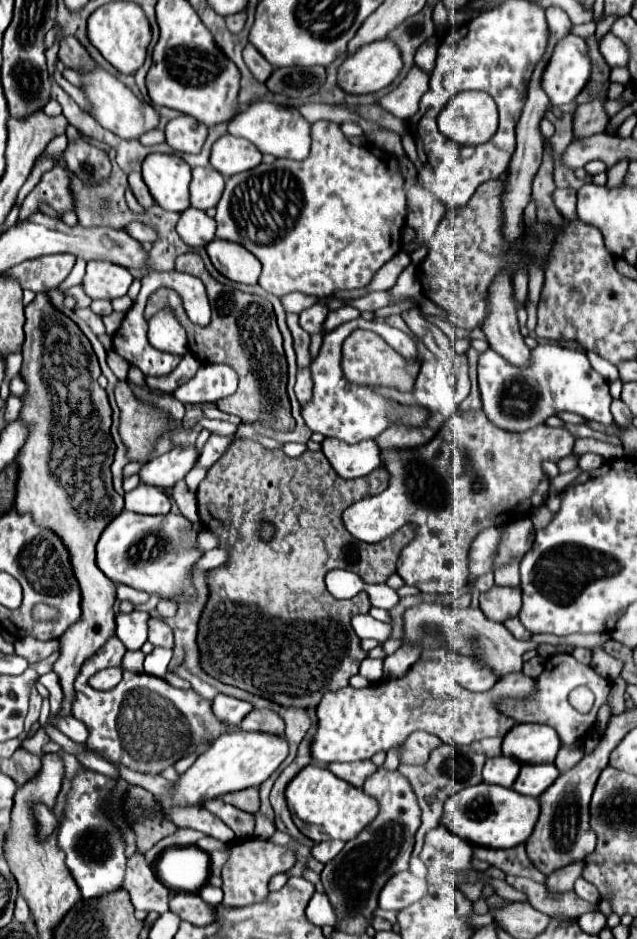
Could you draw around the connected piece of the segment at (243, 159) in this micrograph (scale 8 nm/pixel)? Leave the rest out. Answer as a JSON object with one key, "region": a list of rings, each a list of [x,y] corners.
{"region":[[[225,133],[211,149],[211,165],[227,179],[241,171],[249,171],[261,163],[261,153],[253,143]]]}

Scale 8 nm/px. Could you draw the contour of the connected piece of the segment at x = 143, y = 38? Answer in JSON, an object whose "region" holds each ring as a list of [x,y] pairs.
{"region":[[[113,1],[107,5],[101,5],[87,21],[87,35],[89,41],[101,51],[101,55],[121,73],[135,73],[145,57],[147,47],[151,43],[151,25],[143,13],[143,9],[131,1]]]}

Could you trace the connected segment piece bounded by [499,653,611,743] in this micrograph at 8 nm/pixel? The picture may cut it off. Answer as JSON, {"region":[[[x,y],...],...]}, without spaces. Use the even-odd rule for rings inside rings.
{"region":[[[569,653],[553,655],[553,657],[549,657],[545,661],[543,673],[537,677],[537,687],[539,689],[537,689],[535,697],[531,697],[527,701],[505,701],[505,703],[499,703],[499,709],[505,715],[515,717],[517,723],[545,723],[545,725],[553,727],[559,733],[563,743],[573,743],[577,739],[583,739],[593,729],[597,711],[607,701],[607,695],[609,695],[609,689],[611,689],[607,679],[599,677],[591,667],[581,665],[579,661],[575,661],[575,657],[569,655]],[[579,685],[587,685],[595,693],[595,705],[593,705],[593,709],[589,713],[579,713],[569,703],[569,693],[575,687],[579,687]]]}

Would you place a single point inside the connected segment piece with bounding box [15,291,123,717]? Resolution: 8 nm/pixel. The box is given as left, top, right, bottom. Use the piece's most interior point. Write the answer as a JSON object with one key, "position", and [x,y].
{"position":[64,479]}

